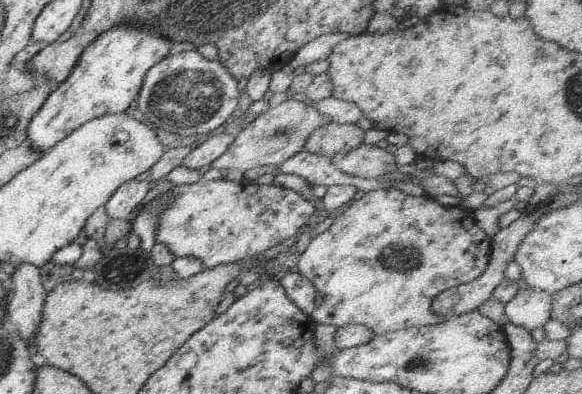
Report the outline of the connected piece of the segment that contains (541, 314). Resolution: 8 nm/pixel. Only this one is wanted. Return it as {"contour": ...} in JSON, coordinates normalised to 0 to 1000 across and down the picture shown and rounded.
{"contour":[[[897,731],[876,766],[866,774],[869,807],[876,820],[900,832],[919,838],[935,832],[947,810],[947,744],[914,731]]]}

